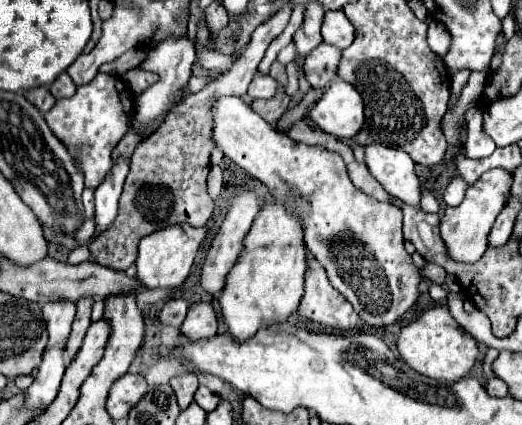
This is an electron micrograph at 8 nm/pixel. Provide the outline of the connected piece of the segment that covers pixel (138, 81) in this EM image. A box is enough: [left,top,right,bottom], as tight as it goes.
[124,70,158,94]

